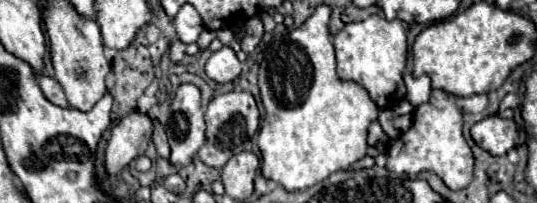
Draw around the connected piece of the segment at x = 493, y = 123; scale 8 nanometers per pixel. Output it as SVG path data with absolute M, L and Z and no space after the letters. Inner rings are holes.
M491 115L471 127L471 137L479 147L491 151L491 155L505 155L515 147L517 127L513 119L501 119Z

